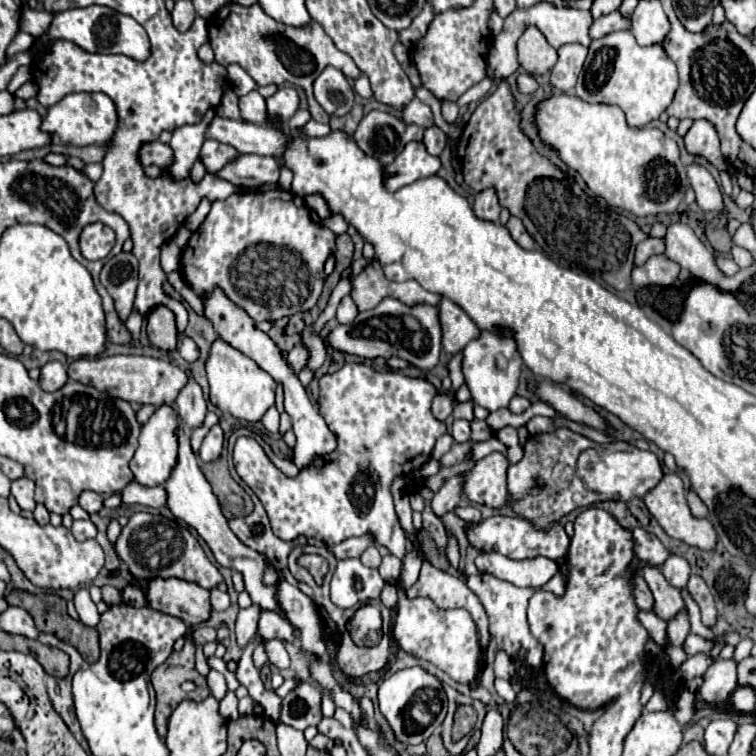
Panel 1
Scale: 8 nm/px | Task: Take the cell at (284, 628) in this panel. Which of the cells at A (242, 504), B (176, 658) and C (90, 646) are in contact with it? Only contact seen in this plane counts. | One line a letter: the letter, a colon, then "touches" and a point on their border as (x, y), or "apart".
A: apart
B: apart
C: apart

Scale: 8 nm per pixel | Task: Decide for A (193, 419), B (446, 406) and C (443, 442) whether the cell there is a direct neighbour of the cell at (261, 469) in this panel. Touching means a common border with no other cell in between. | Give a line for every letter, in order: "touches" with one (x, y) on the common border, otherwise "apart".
A: apart
B: touches (433, 412)
C: touches (435, 442)

